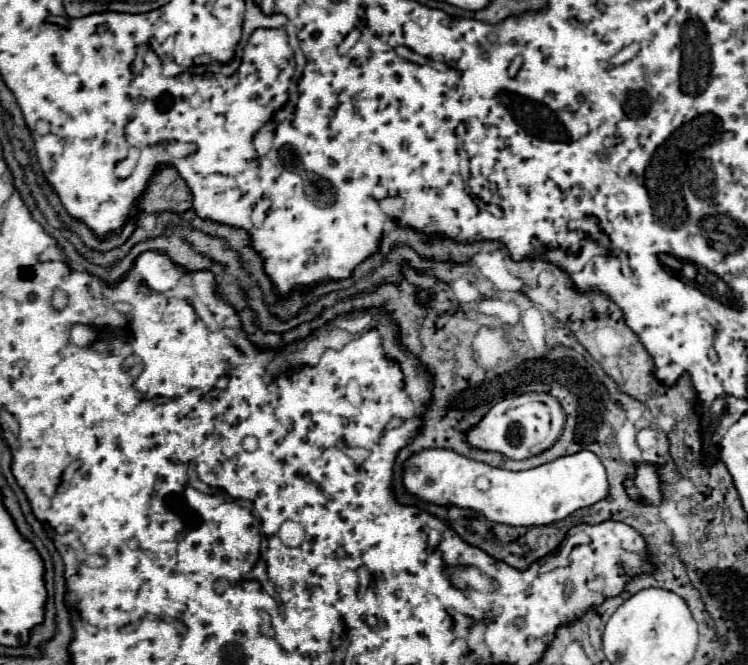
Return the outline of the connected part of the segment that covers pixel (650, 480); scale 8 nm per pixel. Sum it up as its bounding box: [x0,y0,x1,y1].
[624,462,662,506]

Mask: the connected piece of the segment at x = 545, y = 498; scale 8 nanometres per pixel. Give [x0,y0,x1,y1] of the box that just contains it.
[404,450,608,526]

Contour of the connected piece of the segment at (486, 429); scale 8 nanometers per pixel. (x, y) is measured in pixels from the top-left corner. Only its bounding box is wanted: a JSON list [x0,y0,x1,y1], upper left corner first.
[468,394,566,460]

